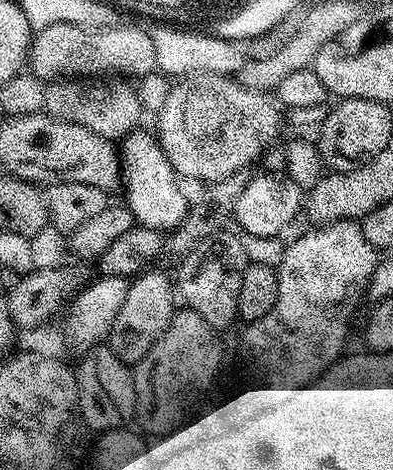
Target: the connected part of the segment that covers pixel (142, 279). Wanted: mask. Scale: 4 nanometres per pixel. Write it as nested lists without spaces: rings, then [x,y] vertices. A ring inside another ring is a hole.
[[[157,268],[142,272],[129,283],[127,300],[123,300],[123,308],[119,308],[119,316],[115,316],[115,324],[111,324],[111,332],[107,339],[107,345],[111,352],[119,360],[127,364],[140,362],[143,356],[157,343],[159,336],[167,332],[175,313],[173,306],[173,294],[175,298],[175,286],[165,274],[160,274]]]

